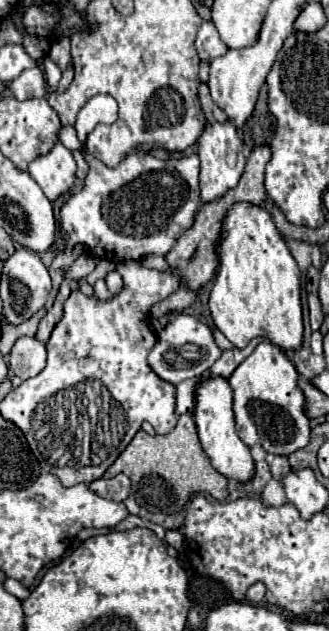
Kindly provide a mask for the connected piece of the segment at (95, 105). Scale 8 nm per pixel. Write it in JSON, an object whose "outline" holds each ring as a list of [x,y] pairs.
{"outline":[[[108,94],[92,96],[78,112],[76,132],[78,132],[80,142],[84,144],[84,138],[94,130],[94,126],[98,122],[102,122],[102,118],[116,118],[116,114],[118,114],[118,106],[112,96],[108,96]]]}

